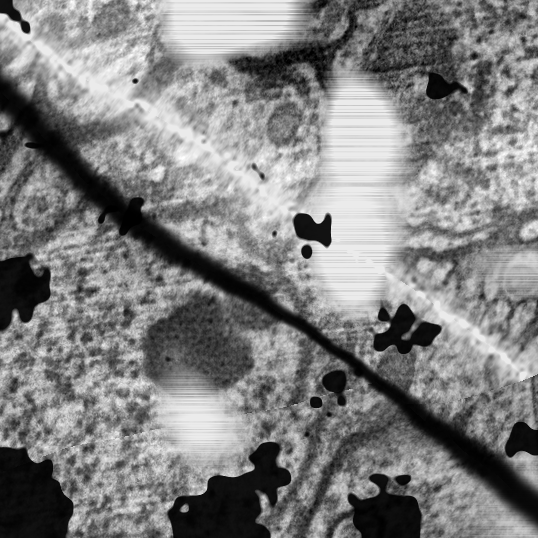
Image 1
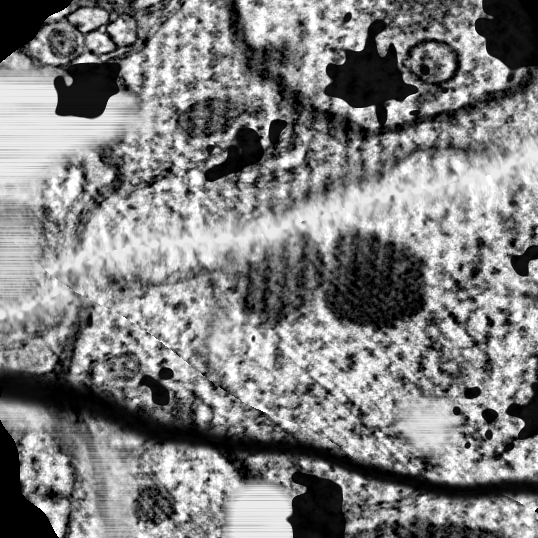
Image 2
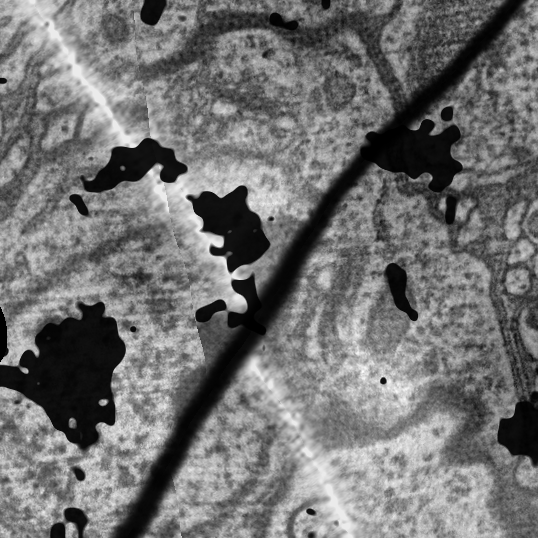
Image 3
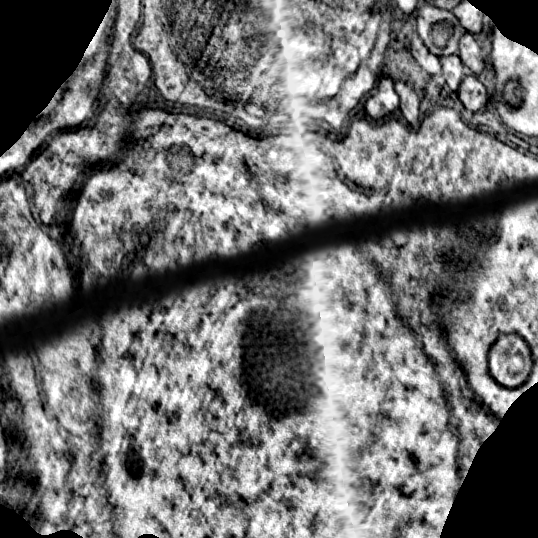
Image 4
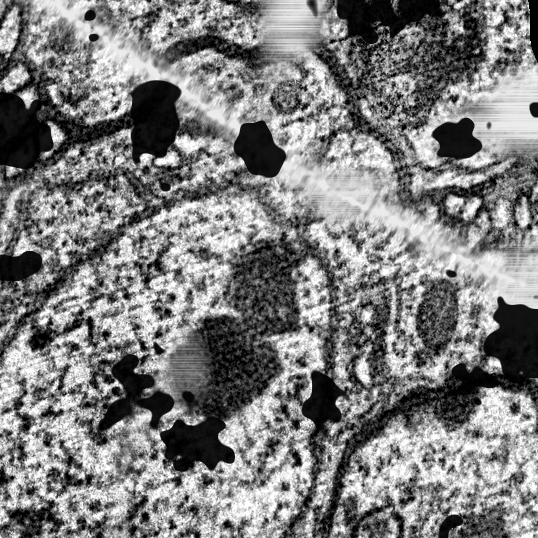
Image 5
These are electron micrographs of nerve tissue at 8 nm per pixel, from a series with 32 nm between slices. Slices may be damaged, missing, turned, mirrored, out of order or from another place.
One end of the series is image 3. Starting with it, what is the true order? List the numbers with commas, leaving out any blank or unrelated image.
3, 4, 1, 5, 2

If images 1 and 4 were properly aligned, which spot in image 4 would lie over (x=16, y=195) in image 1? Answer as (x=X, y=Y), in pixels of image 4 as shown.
(x=53, y=411)

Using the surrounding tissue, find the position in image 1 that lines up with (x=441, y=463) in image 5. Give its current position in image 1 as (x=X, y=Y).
(x=443, y=461)

